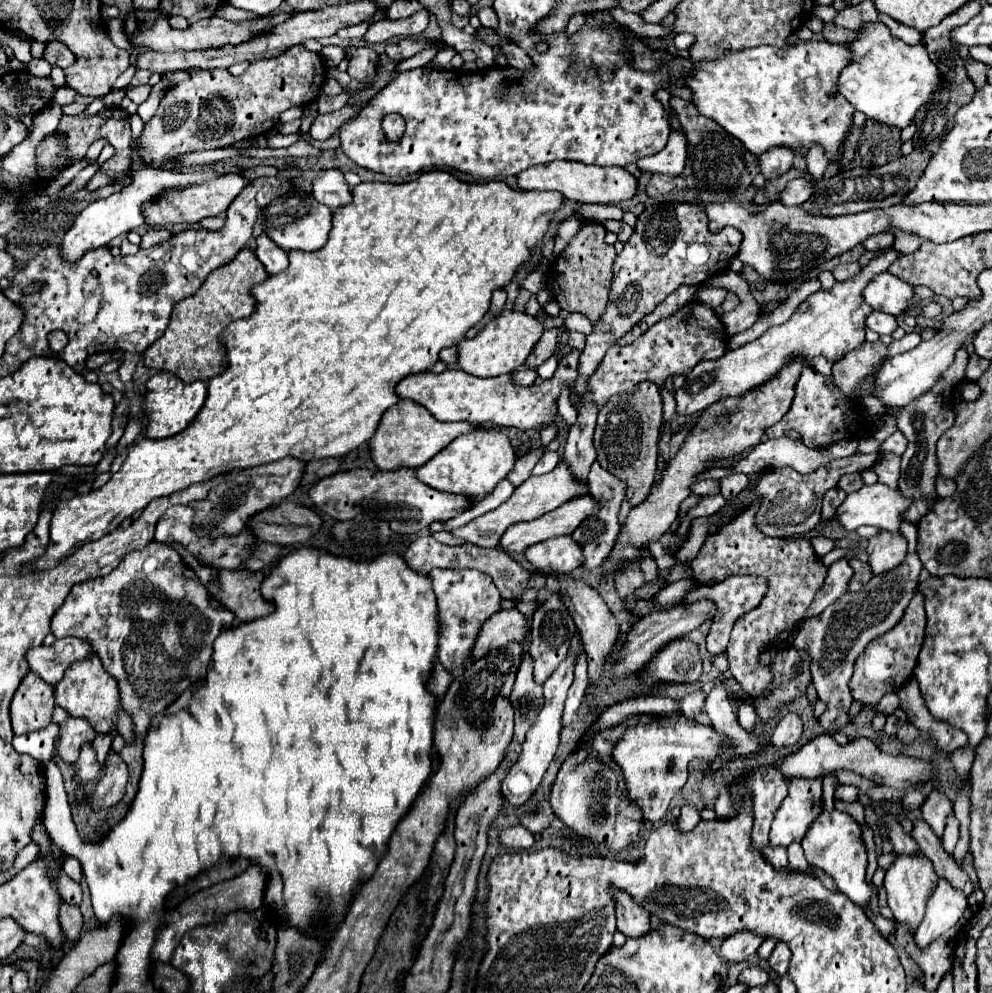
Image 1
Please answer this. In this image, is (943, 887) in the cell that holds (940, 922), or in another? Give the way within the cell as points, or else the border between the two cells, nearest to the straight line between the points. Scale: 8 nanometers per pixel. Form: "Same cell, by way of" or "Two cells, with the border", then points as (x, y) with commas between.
Same cell, by way of (940, 905)

